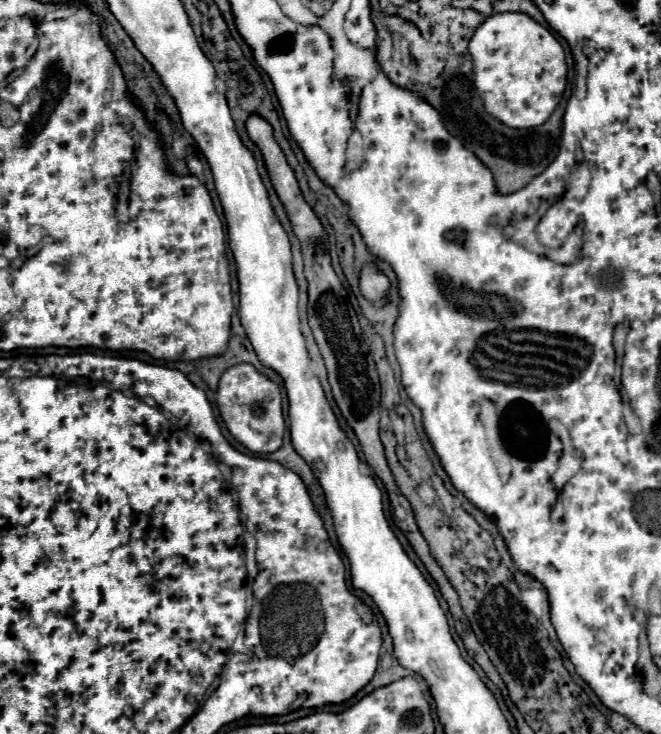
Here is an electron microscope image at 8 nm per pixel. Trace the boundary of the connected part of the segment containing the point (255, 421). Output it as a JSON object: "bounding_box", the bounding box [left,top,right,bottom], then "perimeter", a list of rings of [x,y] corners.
{"bounding_box":[216,363,284,453],"perimeter":[[[240,363],[240,367],[226,369],[218,381],[216,405],[228,431],[252,453],[272,453],[282,445],[284,417],[282,417],[282,397],[276,383],[260,375],[250,363]]]}

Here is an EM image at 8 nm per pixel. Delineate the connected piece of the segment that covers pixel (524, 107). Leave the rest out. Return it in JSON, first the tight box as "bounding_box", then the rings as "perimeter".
{"bounding_box":[468,13,566,129],"perimeter":[[[495,13],[478,25],[468,41],[468,51],[472,57],[474,85],[484,101],[484,109],[488,109],[492,117],[514,129],[530,129],[542,125],[552,115],[566,87],[566,61],[562,45],[548,29],[524,13]]]}

